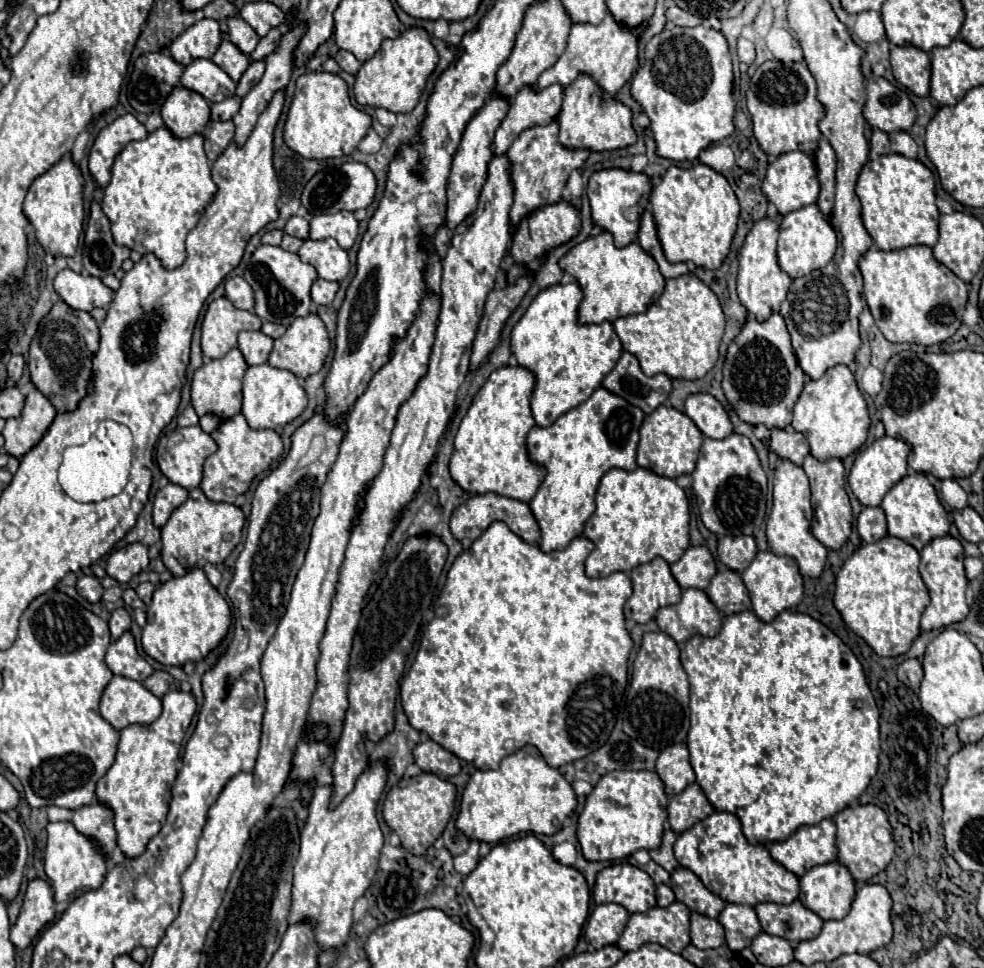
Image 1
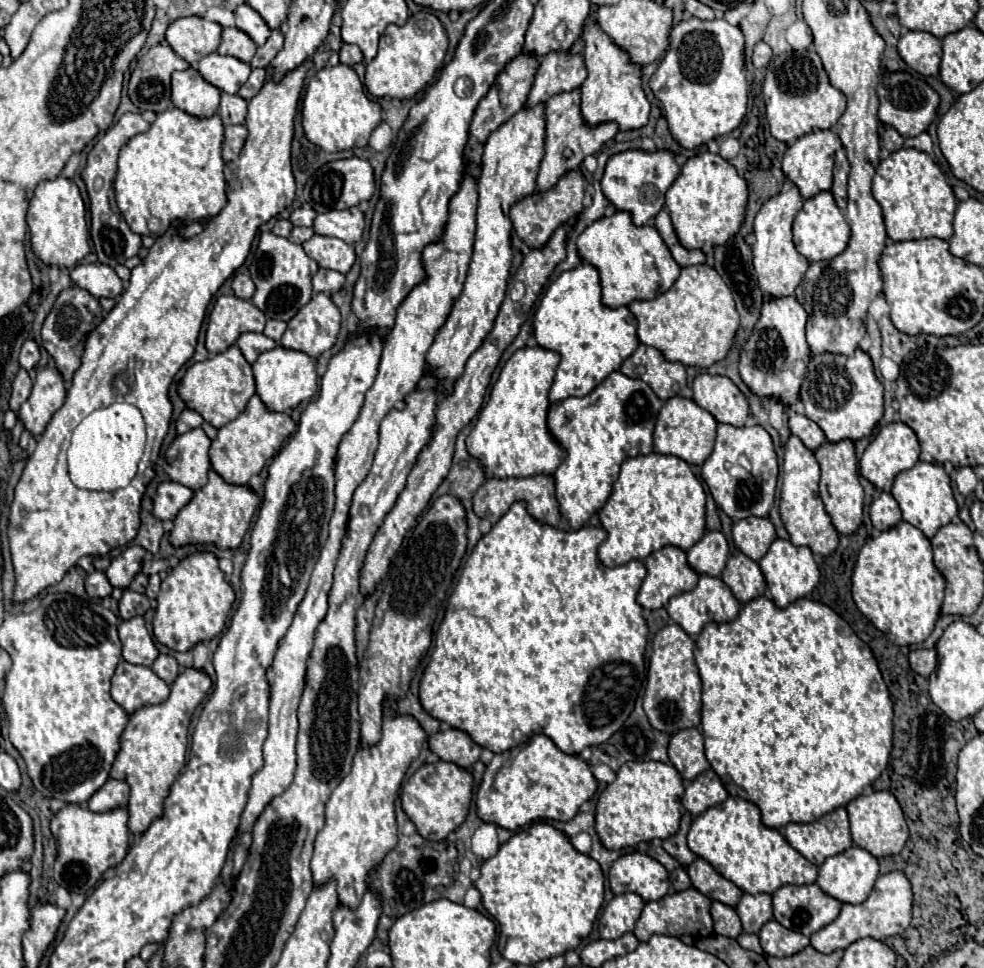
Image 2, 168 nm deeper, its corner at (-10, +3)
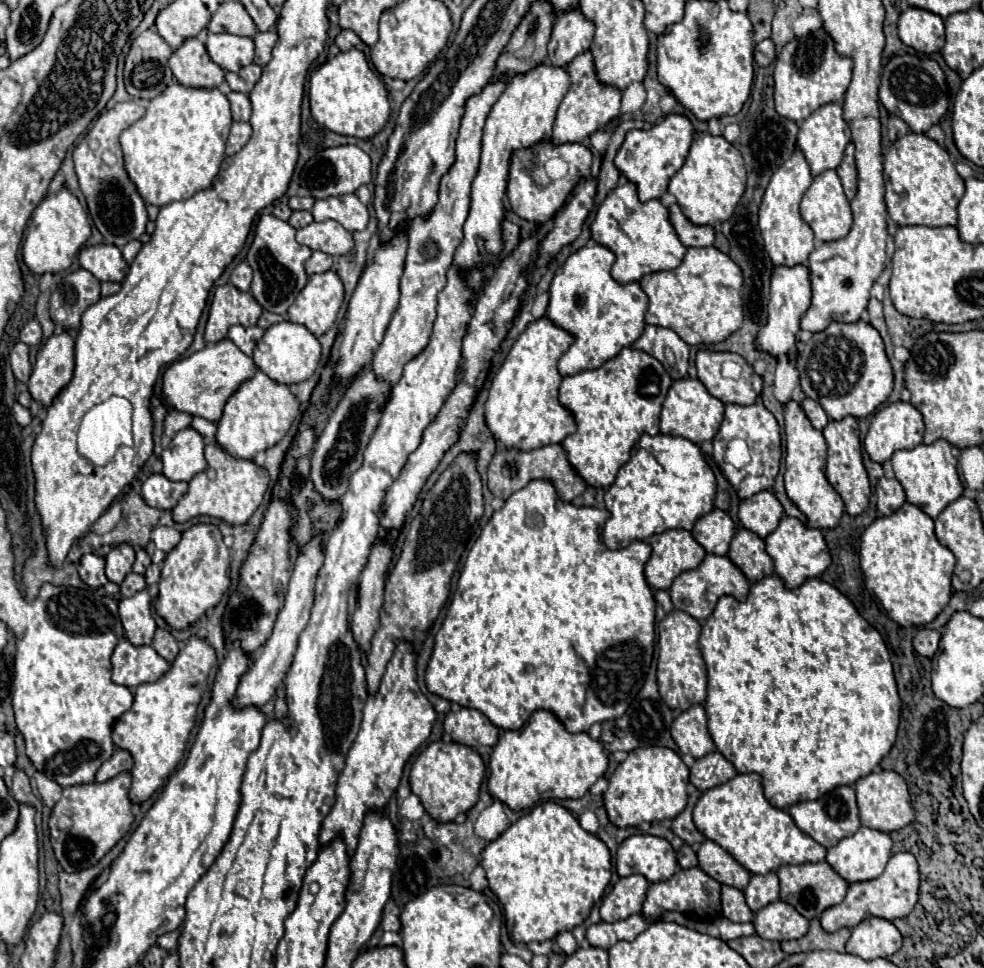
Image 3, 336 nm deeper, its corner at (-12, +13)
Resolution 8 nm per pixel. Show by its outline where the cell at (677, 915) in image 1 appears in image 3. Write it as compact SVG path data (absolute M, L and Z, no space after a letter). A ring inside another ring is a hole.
M700 867L692 869L678 869L670 879L652 883L648 887L648 895L644 901L642 913L646 917L660 917L666 911L680 911L680 913L694 913L700 919L714 919L720 915L720 883L706 875Z

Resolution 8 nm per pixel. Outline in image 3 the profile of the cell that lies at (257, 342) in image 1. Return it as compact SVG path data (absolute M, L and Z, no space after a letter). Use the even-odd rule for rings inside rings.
M234 325L228 329L228 337L234 341L234 345L252 357L252 351L256 347L256 343L260 341L260 337L264 335L264 329L260 327L244 327L244 325Z

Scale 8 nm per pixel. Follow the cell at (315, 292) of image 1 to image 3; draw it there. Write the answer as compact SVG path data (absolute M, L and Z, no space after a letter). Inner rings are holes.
M312 251L312 257L306 261L306 273L314 275L328 269L332 269L332 257L322 251Z

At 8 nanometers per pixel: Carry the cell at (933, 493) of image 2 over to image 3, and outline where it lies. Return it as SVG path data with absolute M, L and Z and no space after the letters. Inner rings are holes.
M938 439L930 445L920 443L914 449L902 449L896 451L890 459L892 469L896 479L902 483L904 491L906 491L906 499L920 507L924 513L928 513L932 519L938 517L938 513L952 501L956 501L962 495L962 483L958 477L958 461L952 455L952 445L944 439Z

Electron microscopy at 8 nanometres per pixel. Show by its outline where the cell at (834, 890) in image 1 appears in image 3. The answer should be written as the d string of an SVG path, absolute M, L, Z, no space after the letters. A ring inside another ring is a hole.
M860 827L852 837L828 849L826 861L850 883L882 875L890 859L892 839L884 831Z

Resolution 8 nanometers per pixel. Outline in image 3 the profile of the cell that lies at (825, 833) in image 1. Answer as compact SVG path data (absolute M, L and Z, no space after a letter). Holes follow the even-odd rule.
M840 785L826 795L814 799L814 801L802 801L794 803L788 807L788 813L794 817L796 825L808 833L814 841L824 845L826 849L834 847L840 839L852 837L860 829L860 819L858 819L858 805L856 805L856 795L854 789L848 785Z

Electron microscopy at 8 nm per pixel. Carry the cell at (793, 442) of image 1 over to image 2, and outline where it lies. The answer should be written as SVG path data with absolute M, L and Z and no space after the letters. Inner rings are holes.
M792 413L790 419L788 419L788 425L790 425L790 433L796 435L810 451L816 451L824 443L824 439L826 439L822 429L814 421L804 417L804 415Z

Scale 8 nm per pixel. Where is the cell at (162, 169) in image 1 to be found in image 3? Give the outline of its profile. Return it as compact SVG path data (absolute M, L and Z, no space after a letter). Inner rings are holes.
M174 81L158 97L150 99L146 115L126 127L120 135L126 171L144 201L162 207L210 187L224 159L230 125L230 103L216 87L200 89Z

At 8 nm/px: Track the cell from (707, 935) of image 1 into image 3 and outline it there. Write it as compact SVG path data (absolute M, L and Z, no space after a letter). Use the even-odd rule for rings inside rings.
M722 885L722 913L736 923L750 923L754 919L752 909L744 901L744 893L728 885Z

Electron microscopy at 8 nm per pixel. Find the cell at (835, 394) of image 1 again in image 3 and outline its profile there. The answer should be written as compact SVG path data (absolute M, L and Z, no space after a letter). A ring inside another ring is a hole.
M832 321L824 331L814 333L798 355L796 367L800 371L802 391L816 399L830 419L844 419L846 415L864 417L876 411L894 387L894 373L888 361L880 333L866 321L836 323Z

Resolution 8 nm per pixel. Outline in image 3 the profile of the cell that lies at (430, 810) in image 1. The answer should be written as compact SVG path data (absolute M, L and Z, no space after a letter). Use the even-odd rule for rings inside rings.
M434 741L430 743L414 761L410 771L410 787L424 805L424 809L436 821L454 821L456 815L472 809L480 797L480 785L486 767L480 753L468 745L454 741Z

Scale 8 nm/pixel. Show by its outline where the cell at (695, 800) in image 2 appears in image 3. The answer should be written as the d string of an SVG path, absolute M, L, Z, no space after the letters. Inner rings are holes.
M718 751L708 753L706 757L696 759L694 767L690 769L690 781L700 789L712 789L716 785L722 785L726 781L730 781L738 771L734 769L734 765Z

